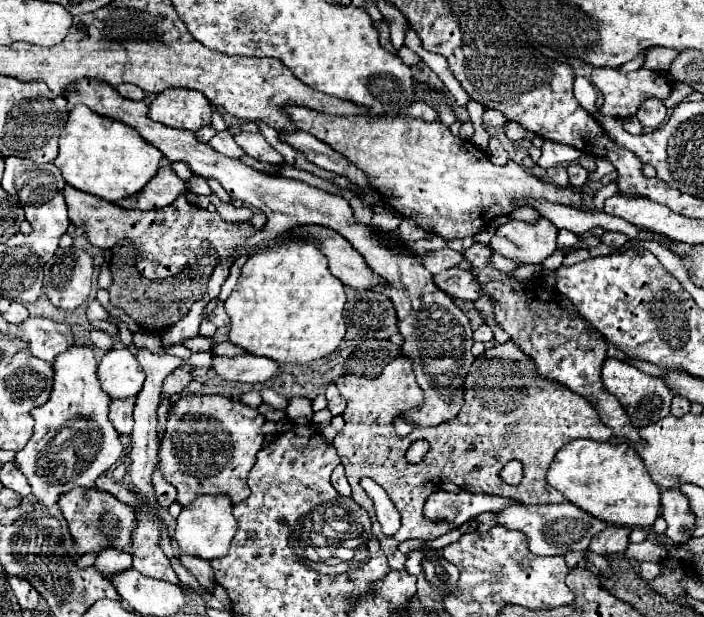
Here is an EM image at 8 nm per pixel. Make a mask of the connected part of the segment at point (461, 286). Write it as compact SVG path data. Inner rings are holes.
M448 268L434 276L434 284L454 300L460 298L460 300L474 302L480 298L480 286L476 284L474 276L468 276L468 270Z

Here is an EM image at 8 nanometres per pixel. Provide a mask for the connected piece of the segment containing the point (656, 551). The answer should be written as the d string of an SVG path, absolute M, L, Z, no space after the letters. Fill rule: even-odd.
M644 540L640 544L630 544L626 550L626 558L630 560L638 560L638 562L662 562L664 556L668 556L666 548L652 542L652 540Z

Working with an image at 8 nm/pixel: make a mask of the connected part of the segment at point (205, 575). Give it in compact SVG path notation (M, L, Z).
M180 550L178 556L180 556L180 562L198 578L198 582L200 582L208 592L212 592L212 588L214 588L214 572L212 572L210 562L208 562L208 560L200 560L198 556L194 558L192 554L188 554L188 552L184 552L184 550Z

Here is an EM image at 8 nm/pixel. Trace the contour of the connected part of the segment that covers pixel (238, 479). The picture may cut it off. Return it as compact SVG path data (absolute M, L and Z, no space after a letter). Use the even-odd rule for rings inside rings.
M182 396L168 414L166 434L160 444L160 468L164 478L176 486L178 502L188 506L200 494L228 494L232 504L240 504L248 498L250 488L246 476L256 462L256 454L262 448L264 416L242 402L232 402L224 396Z

